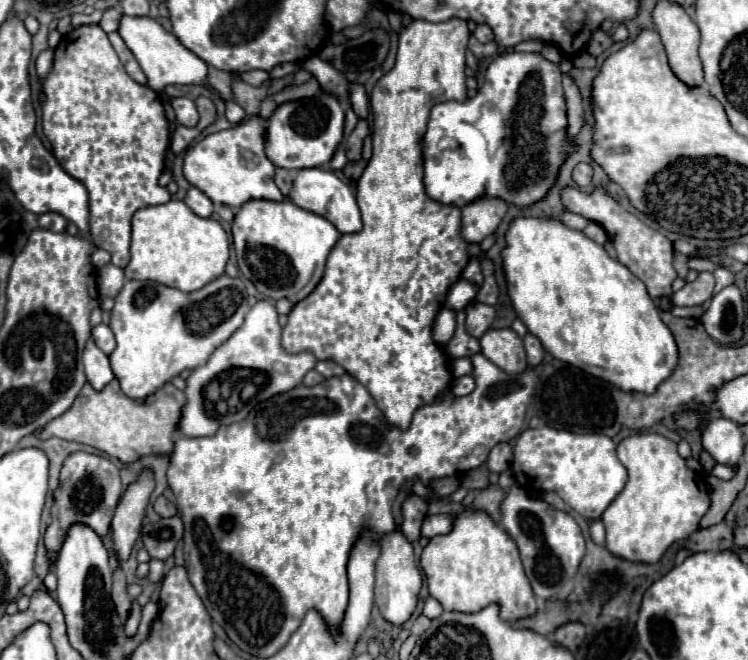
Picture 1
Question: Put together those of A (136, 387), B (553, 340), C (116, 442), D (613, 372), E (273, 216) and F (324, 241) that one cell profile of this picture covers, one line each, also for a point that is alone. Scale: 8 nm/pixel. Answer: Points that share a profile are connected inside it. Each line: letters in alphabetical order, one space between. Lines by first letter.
A
B D
C
E F

